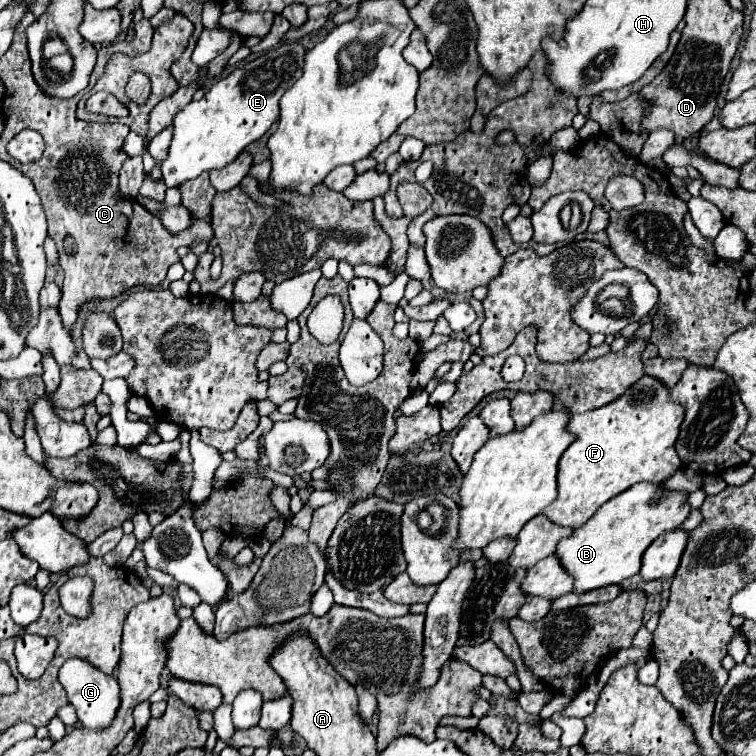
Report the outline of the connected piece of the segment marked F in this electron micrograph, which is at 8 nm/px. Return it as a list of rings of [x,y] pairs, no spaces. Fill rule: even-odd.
[[[644,374],[640,382],[626,388],[626,392],[610,402],[608,406],[600,406],[596,410],[574,414],[570,420],[570,432],[576,434],[574,444],[562,454],[558,464],[558,498],[544,510],[544,514],[560,526],[580,528],[606,500],[618,496],[628,490],[636,482],[664,482],[668,480],[680,466],[680,458],[676,454],[676,438],[680,434],[680,424],[684,422],[684,406],[670,398],[670,388],[662,384],[658,378]]]

